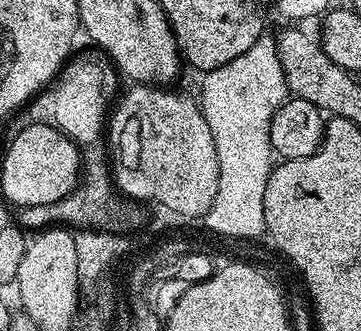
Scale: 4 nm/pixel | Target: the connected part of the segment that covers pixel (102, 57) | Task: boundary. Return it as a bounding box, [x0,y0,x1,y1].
[18,50,146,232]

